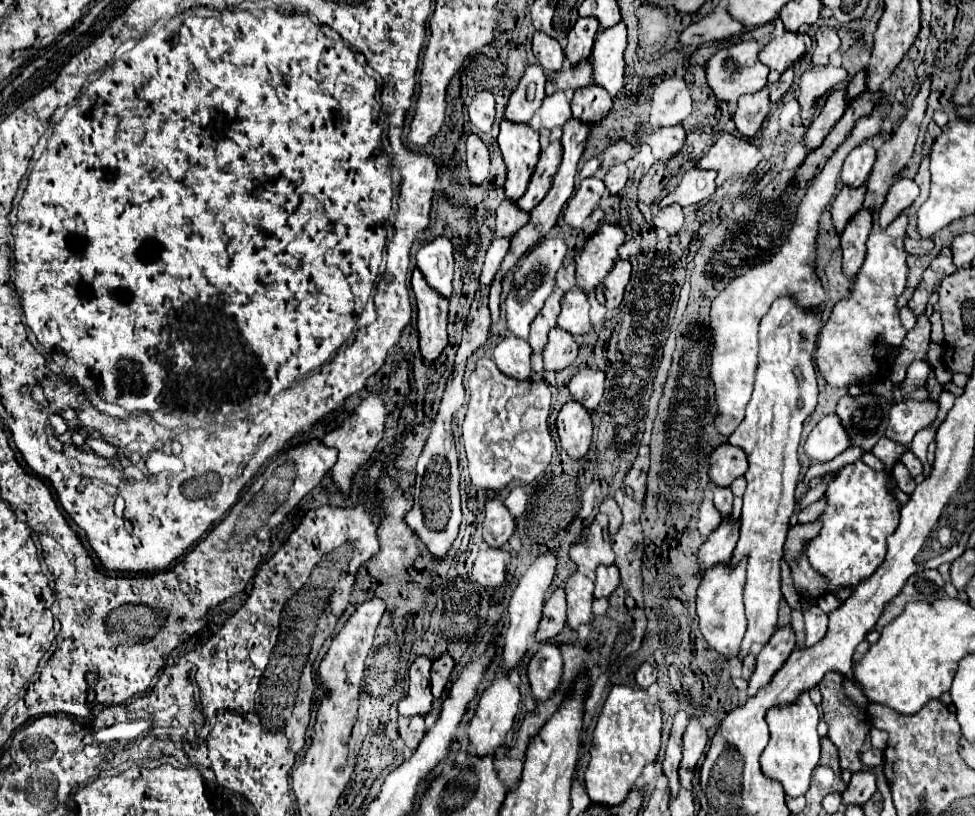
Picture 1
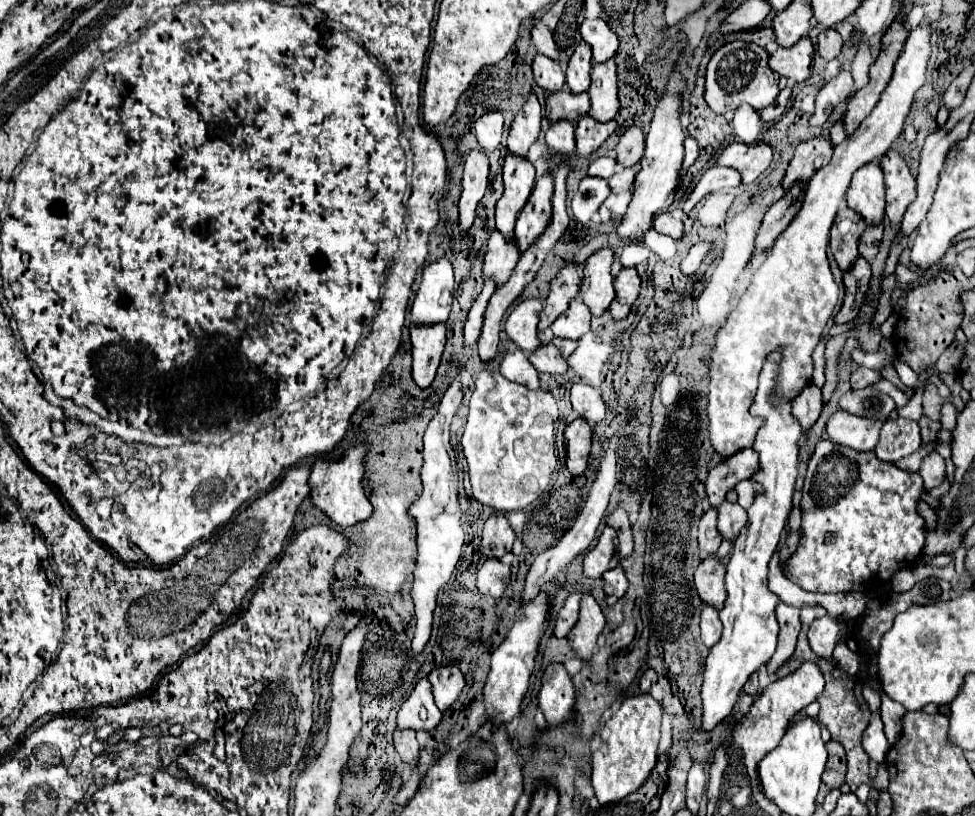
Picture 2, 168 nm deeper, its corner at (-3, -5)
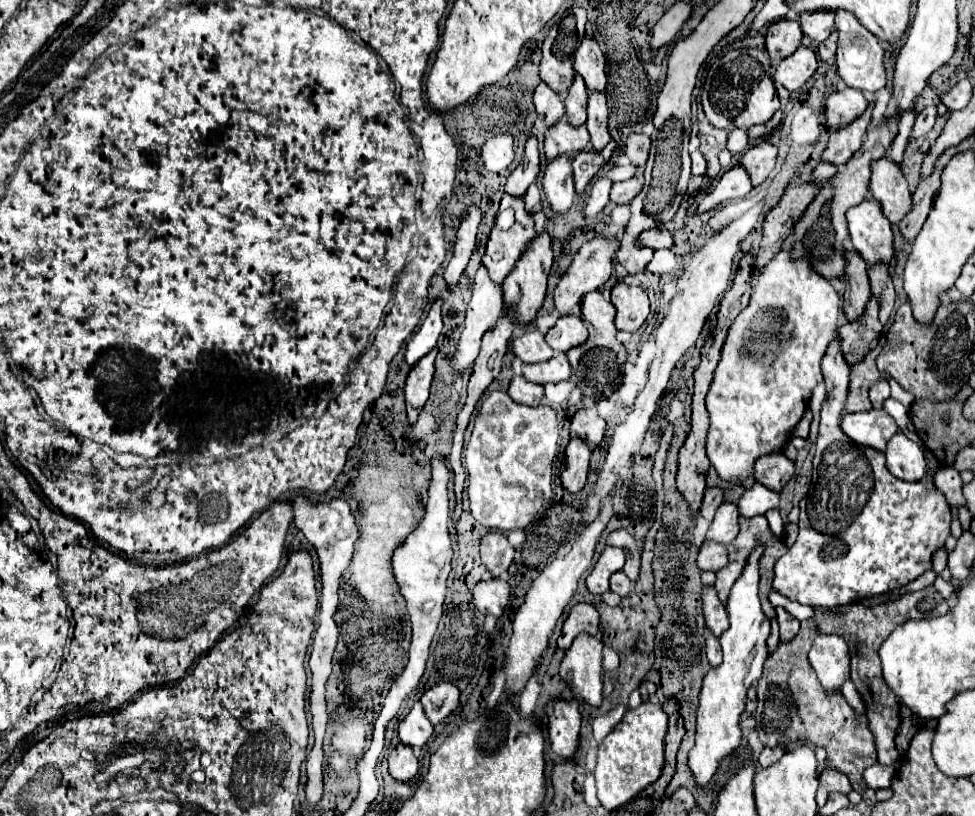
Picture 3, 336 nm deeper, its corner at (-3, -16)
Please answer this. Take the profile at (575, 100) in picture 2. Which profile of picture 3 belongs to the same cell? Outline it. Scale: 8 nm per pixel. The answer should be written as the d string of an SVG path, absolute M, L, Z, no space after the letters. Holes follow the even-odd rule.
M562 118L558 124L554 124L552 128L548 128L546 140L544 140L544 154L548 158L548 162L552 162L556 156L570 156L570 160L588 148L590 136L586 126L574 128L566 122L566 118Z

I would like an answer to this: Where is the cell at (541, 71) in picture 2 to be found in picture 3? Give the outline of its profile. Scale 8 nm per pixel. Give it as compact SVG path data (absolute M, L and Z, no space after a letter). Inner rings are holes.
M544 82L534 90L534 106L546 126L554 126L564 116L564 102Z

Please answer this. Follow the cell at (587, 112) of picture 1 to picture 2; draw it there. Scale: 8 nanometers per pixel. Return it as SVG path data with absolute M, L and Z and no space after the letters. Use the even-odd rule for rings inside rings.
M586 113L584 117L580 117L580 121L576 121L576 153L580 157L590 155L608 139L608 135L614 133L616 127L618 125L614 119L600 123L590 113Z

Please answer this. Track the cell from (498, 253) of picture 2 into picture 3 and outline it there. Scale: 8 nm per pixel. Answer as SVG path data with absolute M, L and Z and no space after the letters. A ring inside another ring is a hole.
M480 268L474 278L472 298L466 306L464 330L458 340L458 348L452 356L452 366L456 372L464 372L474 364L480 352L480 342L484 332L496 324L502 312L502 286L488 278L488 272Z

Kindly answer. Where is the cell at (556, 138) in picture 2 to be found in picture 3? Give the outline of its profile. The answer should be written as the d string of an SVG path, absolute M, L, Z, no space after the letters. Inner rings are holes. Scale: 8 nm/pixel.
M560 156L550 162L544 170L542 178L544 194L554 214L566 214L574 202L574 182L572 182L572 166L568 156Z

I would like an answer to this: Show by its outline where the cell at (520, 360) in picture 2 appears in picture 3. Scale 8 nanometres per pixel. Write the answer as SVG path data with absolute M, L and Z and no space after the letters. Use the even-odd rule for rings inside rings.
M514 376L508 394L514 402L520 402L524 406L540 406L544 398L544 386L536 386L534 382L528 382L524 376Z

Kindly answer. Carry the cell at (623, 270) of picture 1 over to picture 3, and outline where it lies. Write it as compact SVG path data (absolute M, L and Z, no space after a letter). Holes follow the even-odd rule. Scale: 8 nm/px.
M618 282L610 292L610 302L616 308L616 328L624 332L636 332L650 312L648 296L640 286Z

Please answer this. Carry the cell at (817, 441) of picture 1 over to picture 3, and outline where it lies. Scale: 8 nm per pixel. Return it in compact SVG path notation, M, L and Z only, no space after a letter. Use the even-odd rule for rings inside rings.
M868 410L868 412L844 414L842 430L856 444L884 450L886 442L898 432L898 426L886 410Z

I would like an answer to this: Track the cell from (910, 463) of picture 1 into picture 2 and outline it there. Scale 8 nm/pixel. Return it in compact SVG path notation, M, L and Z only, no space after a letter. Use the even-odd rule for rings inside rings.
M932 451L930 455L924 457L924 461L922 461L918 473L920 473L922 479L924 479L924 487L926 487L926 489L932 489L932 487L938 487L938 485L942 483L944 471L946 471L944 459L942 459L938 453Z

